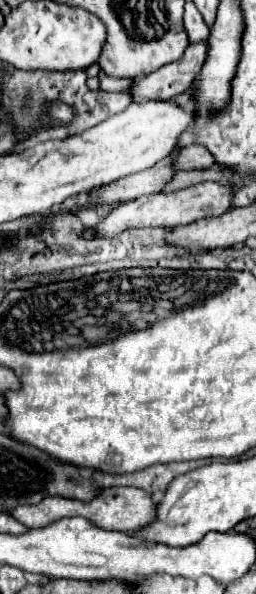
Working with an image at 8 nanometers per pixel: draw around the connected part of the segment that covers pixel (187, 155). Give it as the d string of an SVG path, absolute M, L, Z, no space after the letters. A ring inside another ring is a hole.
M185 146L179 152L179 170L193 170L193 168L209 168L215 164L213 154L209 154L203 146Z

